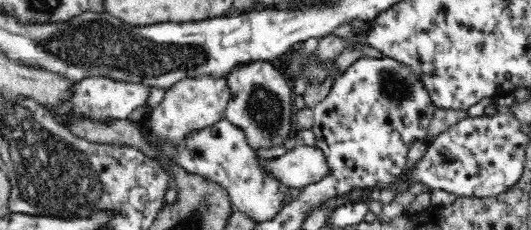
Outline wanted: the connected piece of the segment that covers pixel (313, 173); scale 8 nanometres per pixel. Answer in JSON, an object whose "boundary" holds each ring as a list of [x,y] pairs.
{"boundary":[[[296,146],[284,156],[260,158],[260,170],[292,190],[320,182],[328,174],[328,164],[316,146]]]}

